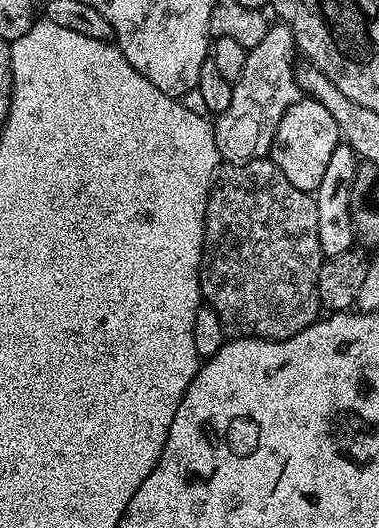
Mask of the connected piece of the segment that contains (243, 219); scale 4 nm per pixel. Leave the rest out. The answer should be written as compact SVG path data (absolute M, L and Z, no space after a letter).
M269 157L261 158L248 164L239 166L227 165L217 171L216 177L210 188L210 195L206 201L206 227L202 237L202 263L198 269L198 279L205 305L213 308L216 316L220 316L223 326L231 335L240 338L267 338L273 342L283 342L286 338L296 336L296 332L304 332L320 317L320 299L318 296L318 277L324 261L320 248L320 236L316 228L316 204L314 194L305 194L300 188L295 188L285 178L284 172Z

